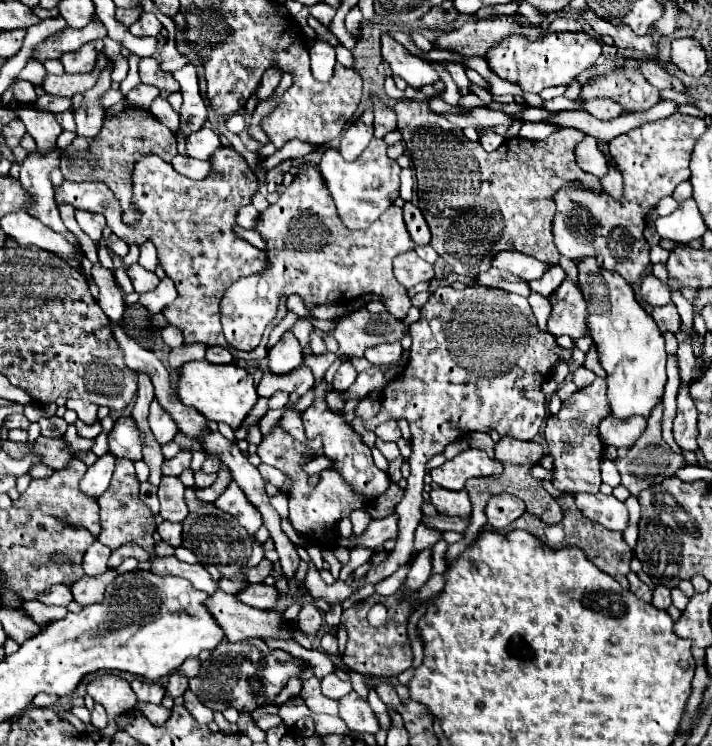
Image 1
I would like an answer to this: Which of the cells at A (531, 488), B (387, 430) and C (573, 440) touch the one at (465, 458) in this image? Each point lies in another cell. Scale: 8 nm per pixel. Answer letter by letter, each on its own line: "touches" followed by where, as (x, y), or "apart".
A: touches (499, 464)
B: apart
C: apart

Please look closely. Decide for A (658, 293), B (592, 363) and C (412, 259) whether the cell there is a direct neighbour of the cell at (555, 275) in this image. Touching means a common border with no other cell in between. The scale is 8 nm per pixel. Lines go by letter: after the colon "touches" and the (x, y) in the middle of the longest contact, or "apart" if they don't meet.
A: apart
B: apart
C: apart

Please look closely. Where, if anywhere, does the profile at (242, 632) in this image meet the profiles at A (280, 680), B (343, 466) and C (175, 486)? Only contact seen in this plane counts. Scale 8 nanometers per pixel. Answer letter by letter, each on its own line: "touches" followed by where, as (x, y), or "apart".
A: touches (242, 640)
B: apart
C: apart

